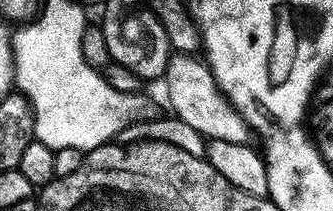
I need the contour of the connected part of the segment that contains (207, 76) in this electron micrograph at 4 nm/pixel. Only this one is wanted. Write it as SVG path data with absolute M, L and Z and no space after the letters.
M174 54L163 76L167 99L172 114L187 124L206 140L224 140L227 143L246 144L251 130L244 118L219 90L210 68L192 54Z

